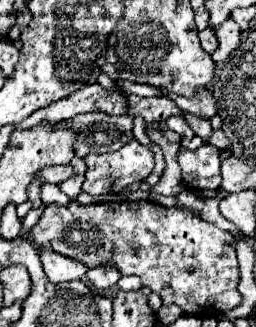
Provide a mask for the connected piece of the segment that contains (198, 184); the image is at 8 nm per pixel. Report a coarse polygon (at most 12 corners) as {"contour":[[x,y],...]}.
{"contour":[[220,150],[178,152],[188,190],[218,190]]}

